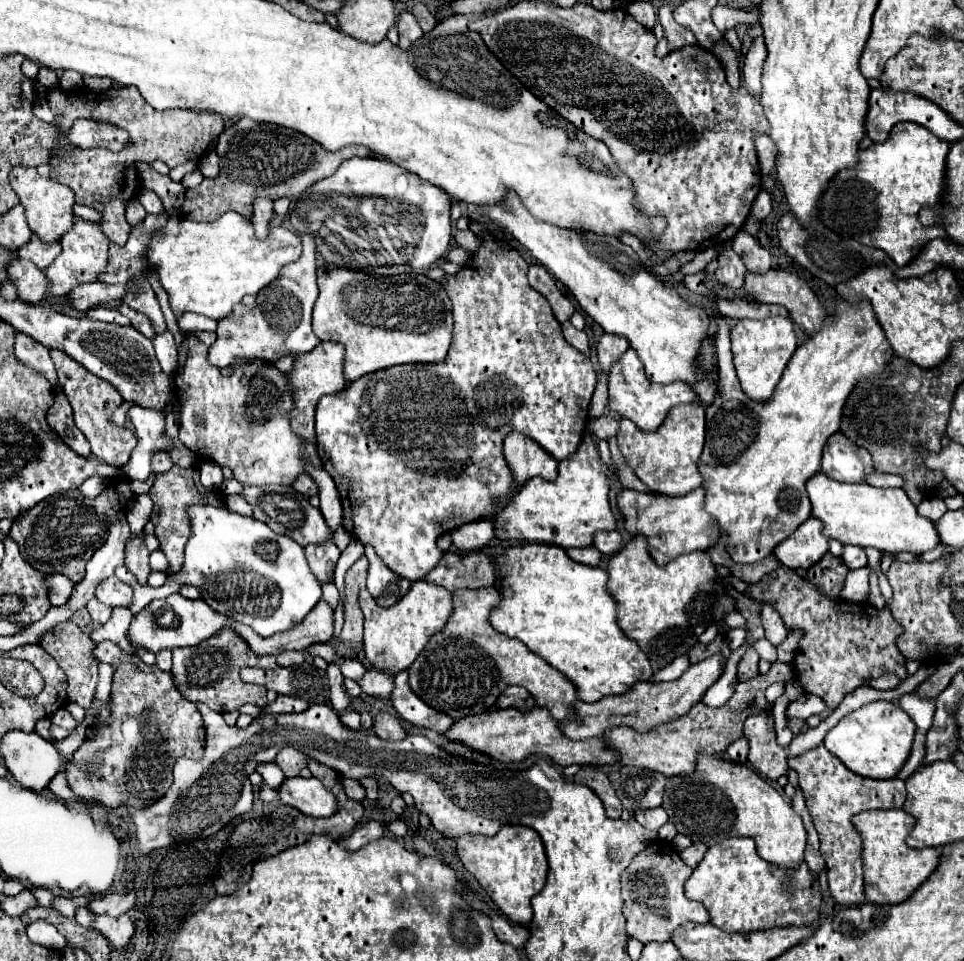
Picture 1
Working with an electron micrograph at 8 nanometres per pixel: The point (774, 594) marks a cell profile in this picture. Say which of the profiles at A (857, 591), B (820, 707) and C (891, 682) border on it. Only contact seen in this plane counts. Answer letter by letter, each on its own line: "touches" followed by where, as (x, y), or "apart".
A: touches (852, 602)
B: touches (821, 698)
C: touches (883, 673)

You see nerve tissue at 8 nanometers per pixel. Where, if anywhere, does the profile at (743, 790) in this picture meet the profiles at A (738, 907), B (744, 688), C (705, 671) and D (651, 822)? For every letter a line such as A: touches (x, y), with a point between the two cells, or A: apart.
A: touches (757, 851)
B: touches (696, 764)
C: apart
D: touches (666, 812)

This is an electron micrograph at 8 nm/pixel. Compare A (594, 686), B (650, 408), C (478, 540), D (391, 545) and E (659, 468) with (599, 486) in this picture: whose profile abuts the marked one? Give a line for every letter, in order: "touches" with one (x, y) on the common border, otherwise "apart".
A: touches (546, 543)
B: apart
C: touches (494, 527)
D: touches (506, 504)
E: apart

